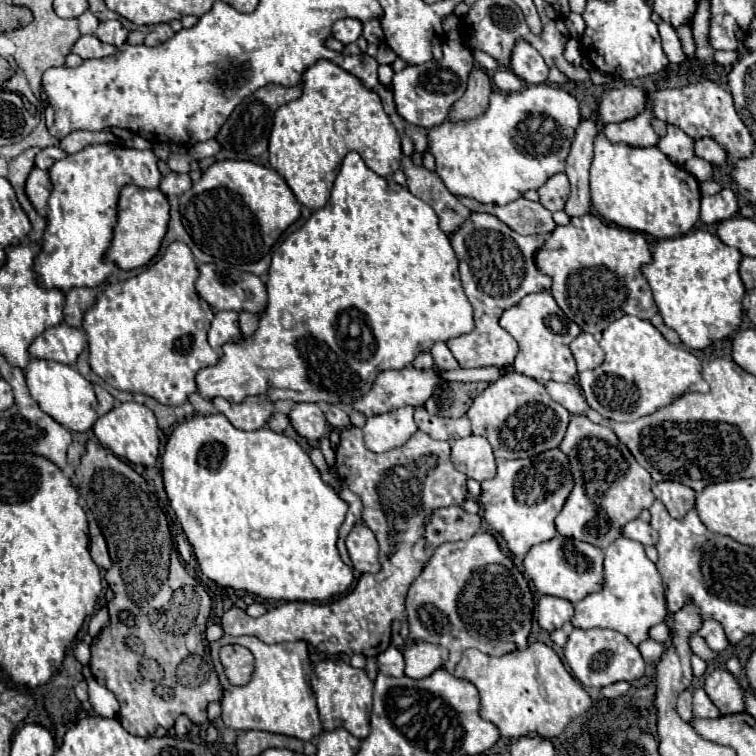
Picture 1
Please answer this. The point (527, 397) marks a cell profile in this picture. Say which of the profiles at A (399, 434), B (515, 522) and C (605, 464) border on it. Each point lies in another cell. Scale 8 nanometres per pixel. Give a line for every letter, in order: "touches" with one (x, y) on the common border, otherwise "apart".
A: apart
B: touches (527, 457)
C: touches (566, 430)

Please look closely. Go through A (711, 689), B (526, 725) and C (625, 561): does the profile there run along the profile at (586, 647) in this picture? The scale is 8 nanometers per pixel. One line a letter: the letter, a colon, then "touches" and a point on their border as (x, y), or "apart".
A: apart
B: touches (574, 676)
C: touches (611, 630)

